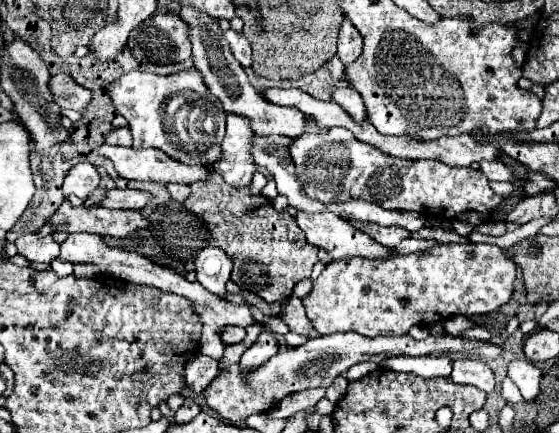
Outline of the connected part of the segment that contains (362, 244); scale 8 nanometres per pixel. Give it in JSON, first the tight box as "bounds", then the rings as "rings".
{"bounds":[295,211,393,261],"rings":[[[329,211],[315,213],[315,215],[297,213],[295,219],[297,219],[297,225],[305,231],[307,241],[315,243],[321,249],[325,249],[333,261],[353,259],[353,257],[363,257],[363,259],[391,259],[393,257],[393,249],[375,243],[375,239],[371,239],[369,235],[365,235],[363,231],[353,227],[349,221],[345,221],[345,219],[337,217],[337,215],[331,215]]]}

